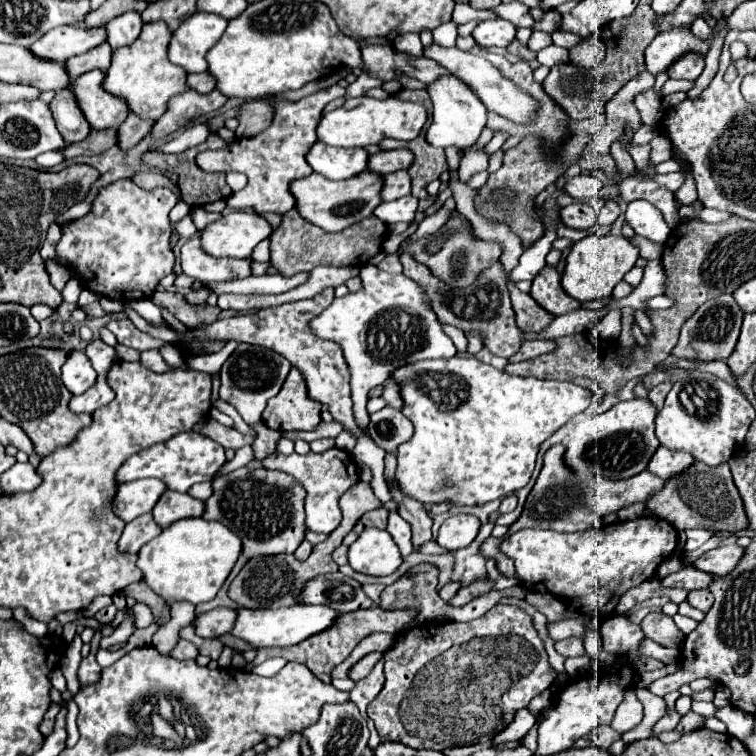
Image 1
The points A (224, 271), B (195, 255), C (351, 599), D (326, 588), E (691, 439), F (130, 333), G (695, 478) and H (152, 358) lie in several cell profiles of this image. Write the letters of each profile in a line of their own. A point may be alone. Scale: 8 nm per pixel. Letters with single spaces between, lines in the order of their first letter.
A B
C D
E
F
G
H

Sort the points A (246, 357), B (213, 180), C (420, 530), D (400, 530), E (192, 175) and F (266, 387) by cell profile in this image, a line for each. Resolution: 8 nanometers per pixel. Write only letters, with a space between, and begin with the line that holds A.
A F
B E
C
D

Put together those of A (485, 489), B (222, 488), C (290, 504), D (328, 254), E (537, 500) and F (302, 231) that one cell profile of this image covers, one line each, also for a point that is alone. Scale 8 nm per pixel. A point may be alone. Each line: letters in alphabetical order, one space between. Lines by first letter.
A
B C
D F
E

